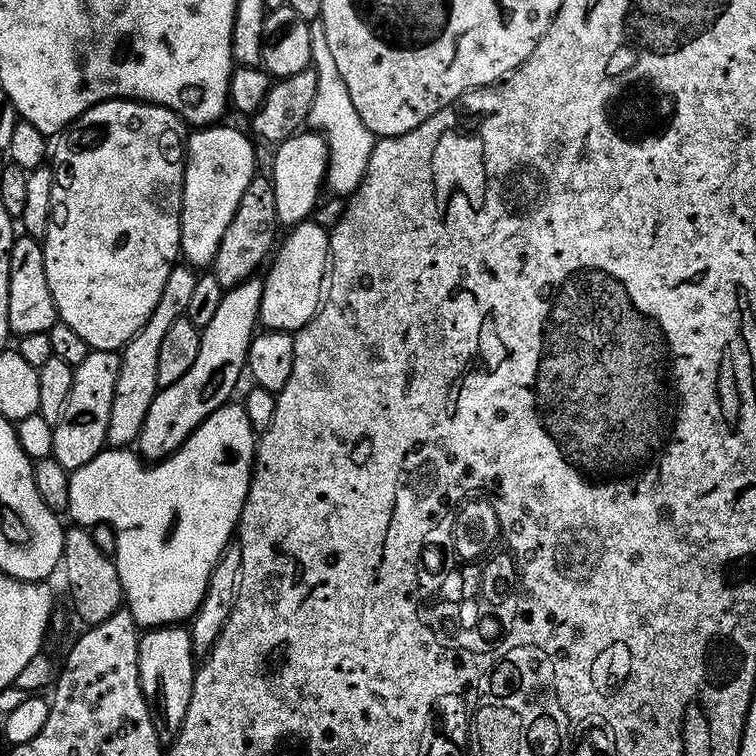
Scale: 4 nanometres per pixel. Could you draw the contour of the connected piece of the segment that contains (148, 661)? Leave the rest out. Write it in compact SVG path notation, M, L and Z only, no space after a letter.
M187 627L149 628L138 639L138 678L161 745L171 745L180 733L186 718L186 706L190 706L197 667L198 660L192 655Z

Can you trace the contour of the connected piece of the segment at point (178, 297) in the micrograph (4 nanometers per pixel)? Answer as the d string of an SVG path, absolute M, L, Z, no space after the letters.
M184 262L172 267L170 278L166 278L166 286L162 286L158 306L154 306L150 318L146 318L142 330L138 330L138 334L134 334L134 338L127 340L124 347L119 349L118 382L114 382L114 402L110 402L110 426L106 426L106 438L113 448L128 448L139 441L140 431L146 422L146 413L150 410L150 402L154 402L161 389L158 382L158 354L162 341L165 340L170 326L174 326L174 322L184 316L197 275L197 269Z

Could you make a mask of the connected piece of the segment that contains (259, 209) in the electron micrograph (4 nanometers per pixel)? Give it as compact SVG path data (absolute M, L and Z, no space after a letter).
M257 174L253 176L250 186L246 186L242 202L238 202L238 210L234 210L234 218L230 226L226 226L226 234L222 234L222 242L218 242L218 254L214 254L210 265L214 278L218 278L225 290L253 279L265 267L278 240L276 228L278 229L279 224L278 209L274 207L272 181L267 175Z

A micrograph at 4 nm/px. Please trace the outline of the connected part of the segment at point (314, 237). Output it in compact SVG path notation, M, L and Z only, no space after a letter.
M309 218L287 229L288 237L285 240L283 237L279 241L263 273L264 285L258 320L265 329L295 334L307 326L320 311L322 289L330 272L328 254L330 232L327 227L323 228L314 221L315 219Z

